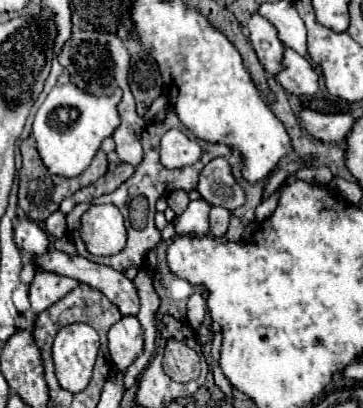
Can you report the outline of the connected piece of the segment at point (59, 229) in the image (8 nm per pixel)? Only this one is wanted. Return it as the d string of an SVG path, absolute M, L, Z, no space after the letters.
M53 212L49 218L47 218L47 232L53 236L53 238L61 238L65 232L67 232L67 224L65 224L65 214L63 212Z

